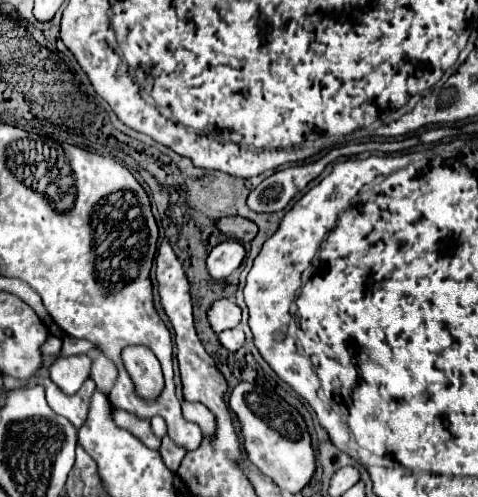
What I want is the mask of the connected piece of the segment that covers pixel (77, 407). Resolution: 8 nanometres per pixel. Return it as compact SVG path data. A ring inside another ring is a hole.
M31 378L29 380L29 386L31 384L37 384L41 382L45 388L47 388L47 404L53 408L55 414L59 416L65 416L69 422L73 422L75 428L81 428L87 420L87 414L89 414L89 404L91 404L91 396L95 392L95 382L89 378L85 380L85 384L79 388L79 392L75 392L73 396L67 396L63 394L49 378L43 378L43 380L37 380L37 378Z

